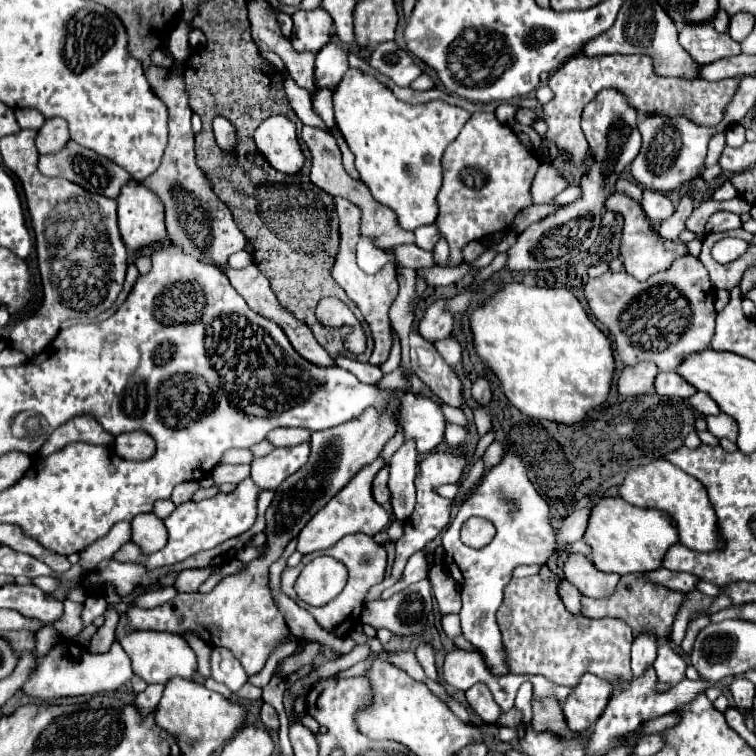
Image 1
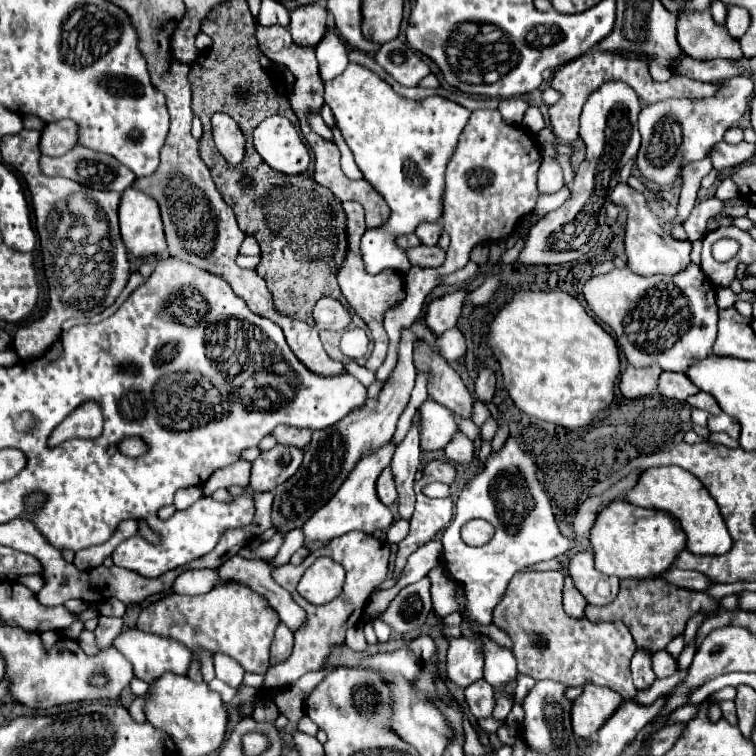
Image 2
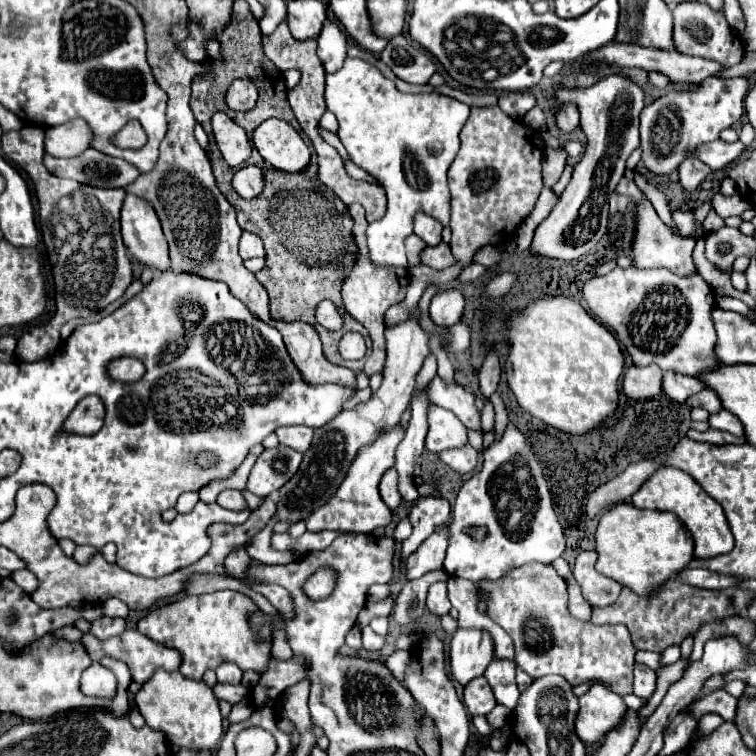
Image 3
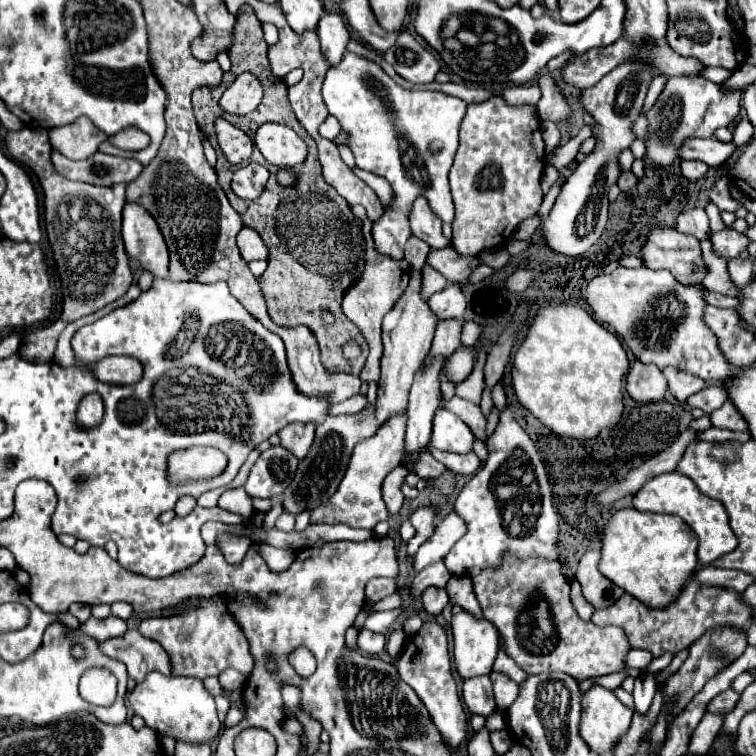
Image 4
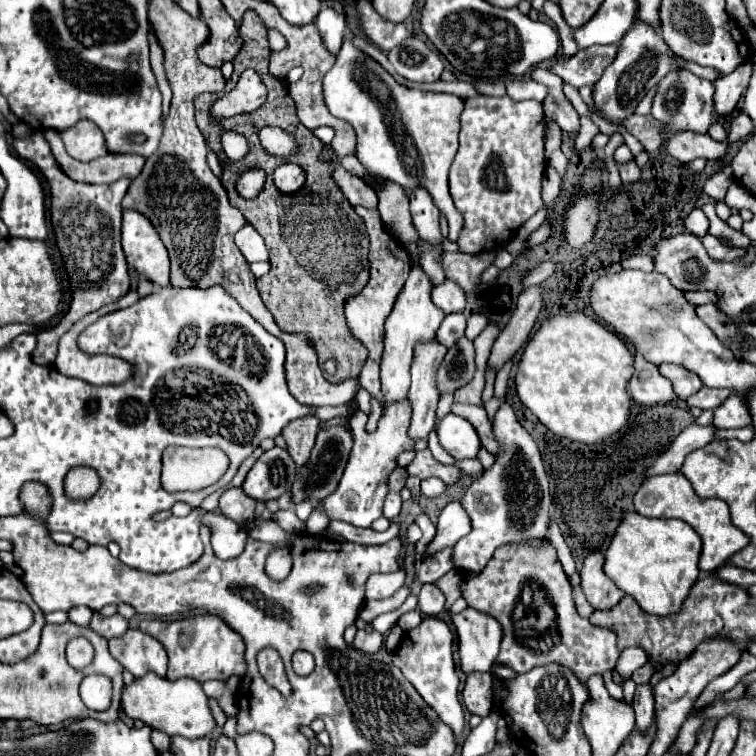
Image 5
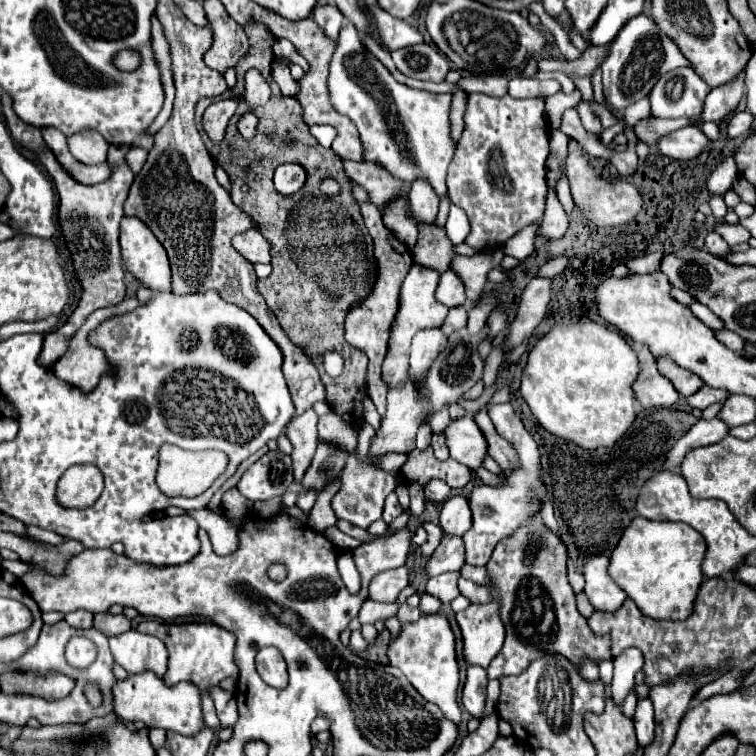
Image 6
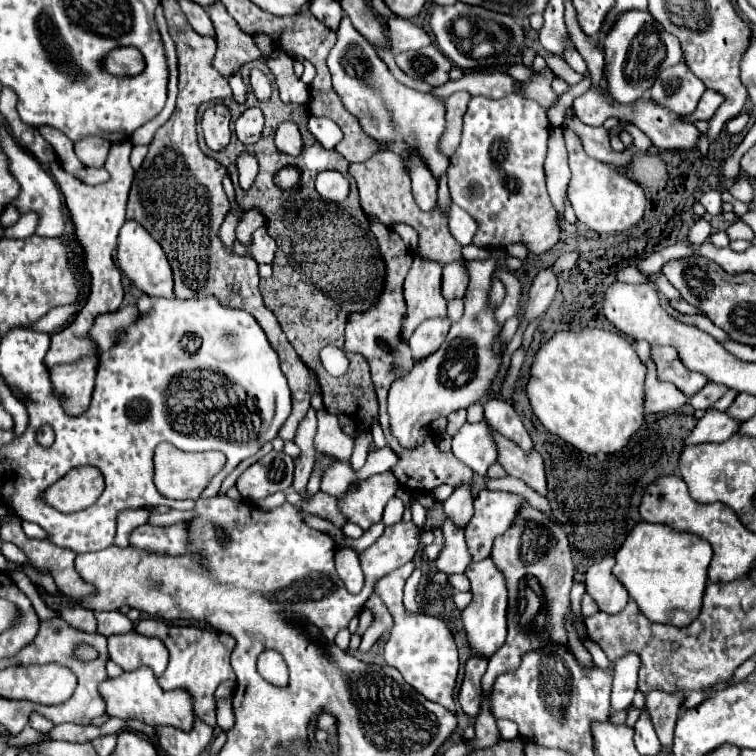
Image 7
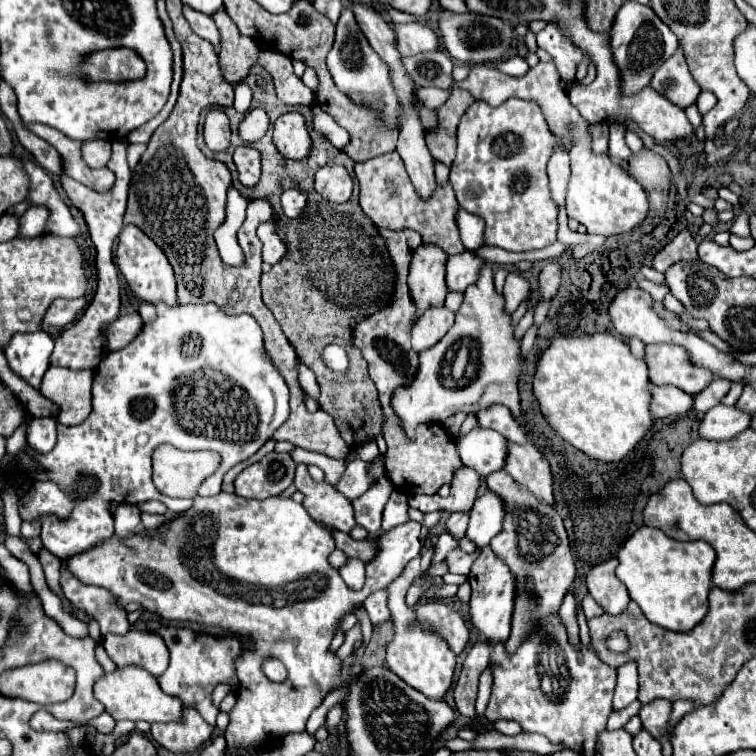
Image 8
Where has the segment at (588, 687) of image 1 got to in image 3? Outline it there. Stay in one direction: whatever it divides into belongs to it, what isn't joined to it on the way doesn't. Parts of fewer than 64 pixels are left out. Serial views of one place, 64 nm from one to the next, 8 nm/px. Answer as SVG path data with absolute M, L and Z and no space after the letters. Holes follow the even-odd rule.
M596 684L584 696L580 696L576 734L586 744L602 744L606 734L616 730L626 714L628 708L622 696Z

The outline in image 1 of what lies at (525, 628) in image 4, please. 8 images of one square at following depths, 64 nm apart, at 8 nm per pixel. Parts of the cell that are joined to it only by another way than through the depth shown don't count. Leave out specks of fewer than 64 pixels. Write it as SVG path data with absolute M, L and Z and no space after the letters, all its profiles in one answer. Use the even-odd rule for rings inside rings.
M526 576L526 578L512 578L504 590L504 602L496 612L496 622L502 630L504 646L510 654L510 672L512 674L540 674L554 684L562 686L576 686L582 674L590 672L614 686L628 686L632 680L630 670L630 646L634 634L630 626L622 620L602 618L592 620L582 614L570 614L558 596L558 584L554 580L544 582L540 576Z

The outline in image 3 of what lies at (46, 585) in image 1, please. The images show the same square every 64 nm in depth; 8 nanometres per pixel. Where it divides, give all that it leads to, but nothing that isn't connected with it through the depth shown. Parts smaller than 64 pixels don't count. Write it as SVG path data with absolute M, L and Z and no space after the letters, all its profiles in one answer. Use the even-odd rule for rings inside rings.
M22 569L12 574L12 579L27 593L31 594L38 586L38 579L29 570Z

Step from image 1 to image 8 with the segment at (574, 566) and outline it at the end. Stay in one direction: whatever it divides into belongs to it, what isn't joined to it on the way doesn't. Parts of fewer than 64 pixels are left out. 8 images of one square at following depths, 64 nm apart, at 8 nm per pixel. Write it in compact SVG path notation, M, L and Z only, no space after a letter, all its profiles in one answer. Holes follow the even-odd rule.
M612 558L612 560L606 560L598 566L594 566L586 576L590 596L608 614L622 614L630 602L626 586L614 574L616 566L618 566L618 560Z

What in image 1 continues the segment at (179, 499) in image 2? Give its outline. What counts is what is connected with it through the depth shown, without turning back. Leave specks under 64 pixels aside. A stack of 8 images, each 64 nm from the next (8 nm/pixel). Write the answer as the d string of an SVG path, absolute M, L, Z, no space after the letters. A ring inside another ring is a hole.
M186 482L186 484L182 484L182 486L176 486L174 492L172 492L172 502L174 502L176 506L180 506L180 504L184 504L184 502L190 502L192 496L194 496L194 492L196 492L198 488L200 488L198 482Z

